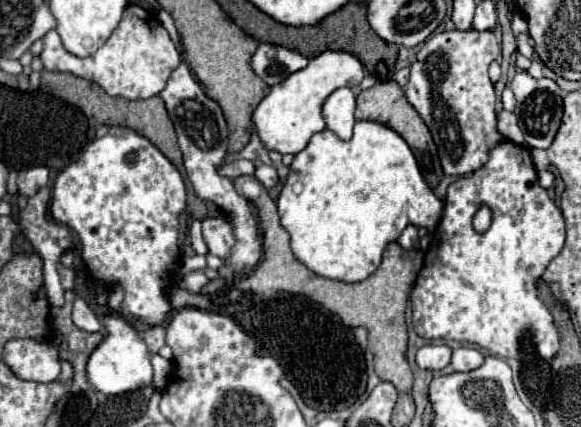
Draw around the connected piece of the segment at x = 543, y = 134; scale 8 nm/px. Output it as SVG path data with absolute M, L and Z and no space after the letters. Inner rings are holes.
M517 72L511 80L511 90L513 94L519 92L517 98L517 106L515 106L515 114L519 118L519 126L525 132L525 140L527 146L531 148L549 148L557 130L559 130L559 122L561 122L561 114L563 114L563 92L561 88L549 80L549 78L531 78L527 72Z

